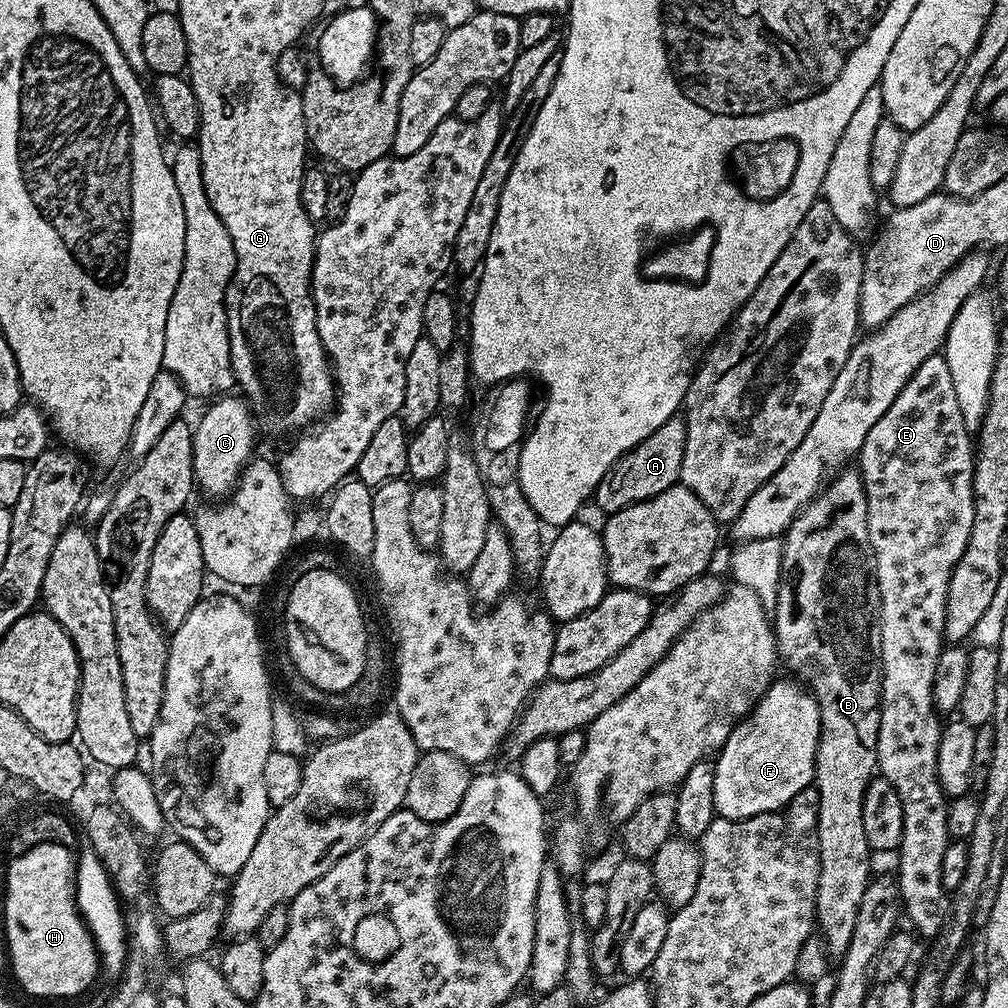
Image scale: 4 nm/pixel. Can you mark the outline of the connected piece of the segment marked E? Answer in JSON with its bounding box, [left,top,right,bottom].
[858,355,976,938]

